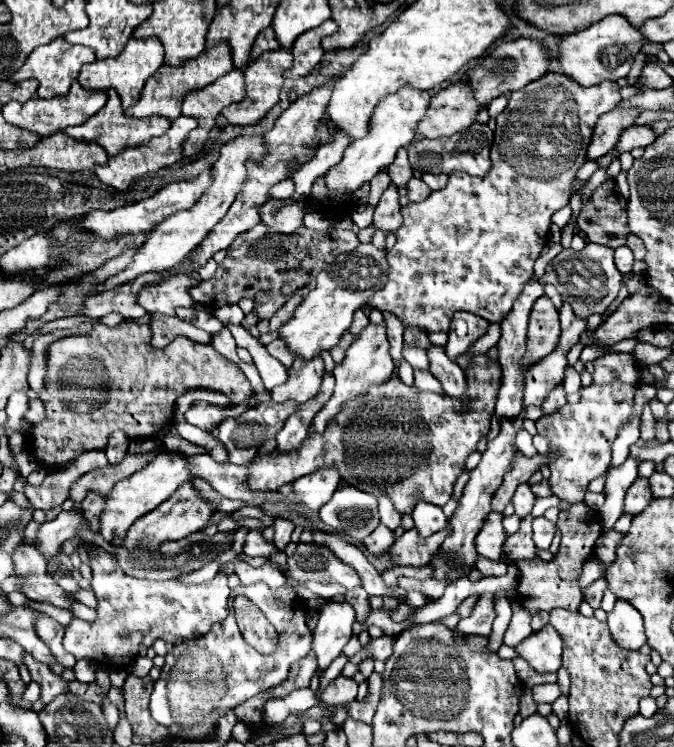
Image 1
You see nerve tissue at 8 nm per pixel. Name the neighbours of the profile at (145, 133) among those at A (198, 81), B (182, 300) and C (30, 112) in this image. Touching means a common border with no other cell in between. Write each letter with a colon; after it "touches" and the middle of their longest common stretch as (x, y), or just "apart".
A: touches (147, 116)
B: apart
C: touches (91, 115)

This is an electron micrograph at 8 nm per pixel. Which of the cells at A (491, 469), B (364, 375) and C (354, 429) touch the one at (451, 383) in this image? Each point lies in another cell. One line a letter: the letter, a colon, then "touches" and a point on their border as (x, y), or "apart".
A: apart
B: apart
C: touches (465, 390)

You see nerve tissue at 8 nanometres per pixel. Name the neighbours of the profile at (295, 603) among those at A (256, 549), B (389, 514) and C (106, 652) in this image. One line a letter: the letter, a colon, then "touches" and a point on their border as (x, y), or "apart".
A: apart
B: apart
C: touches (188, 640)

